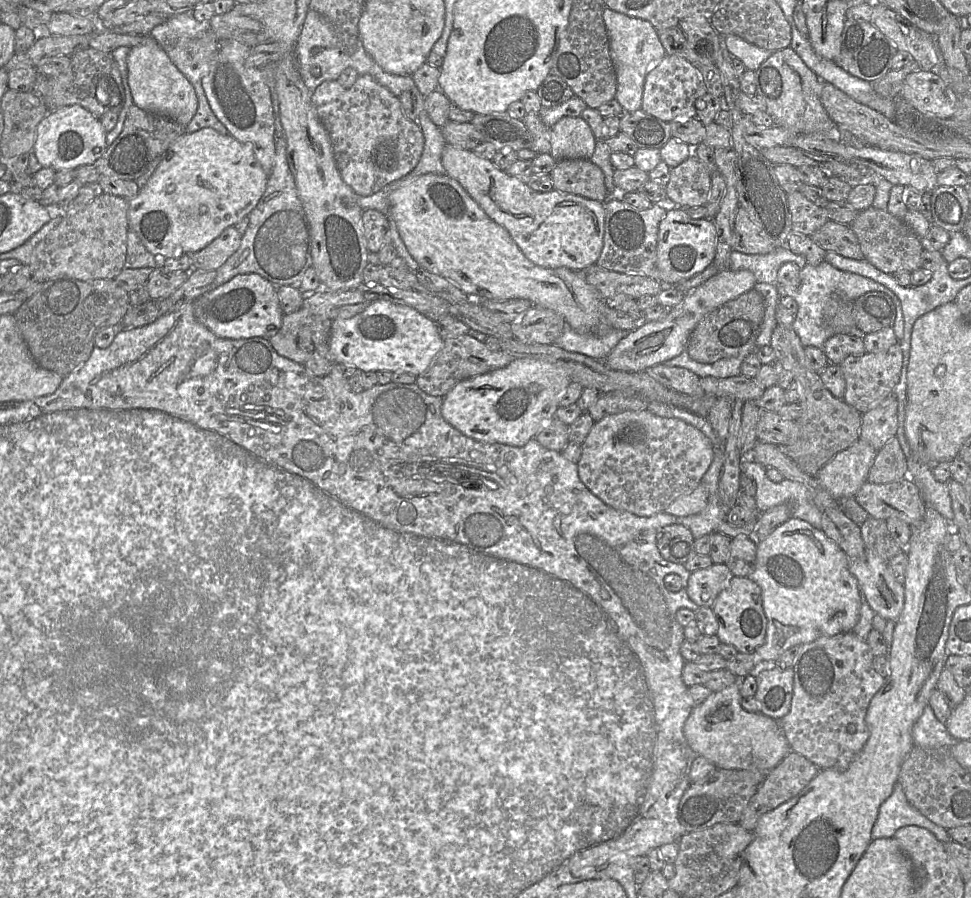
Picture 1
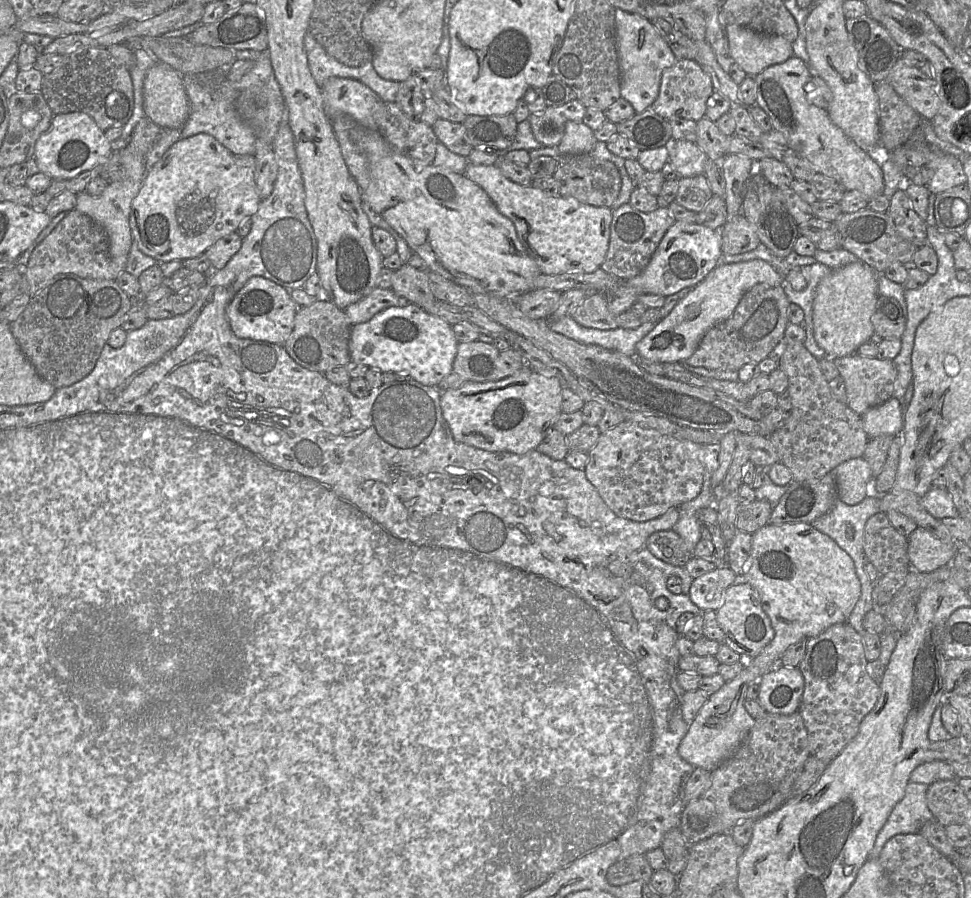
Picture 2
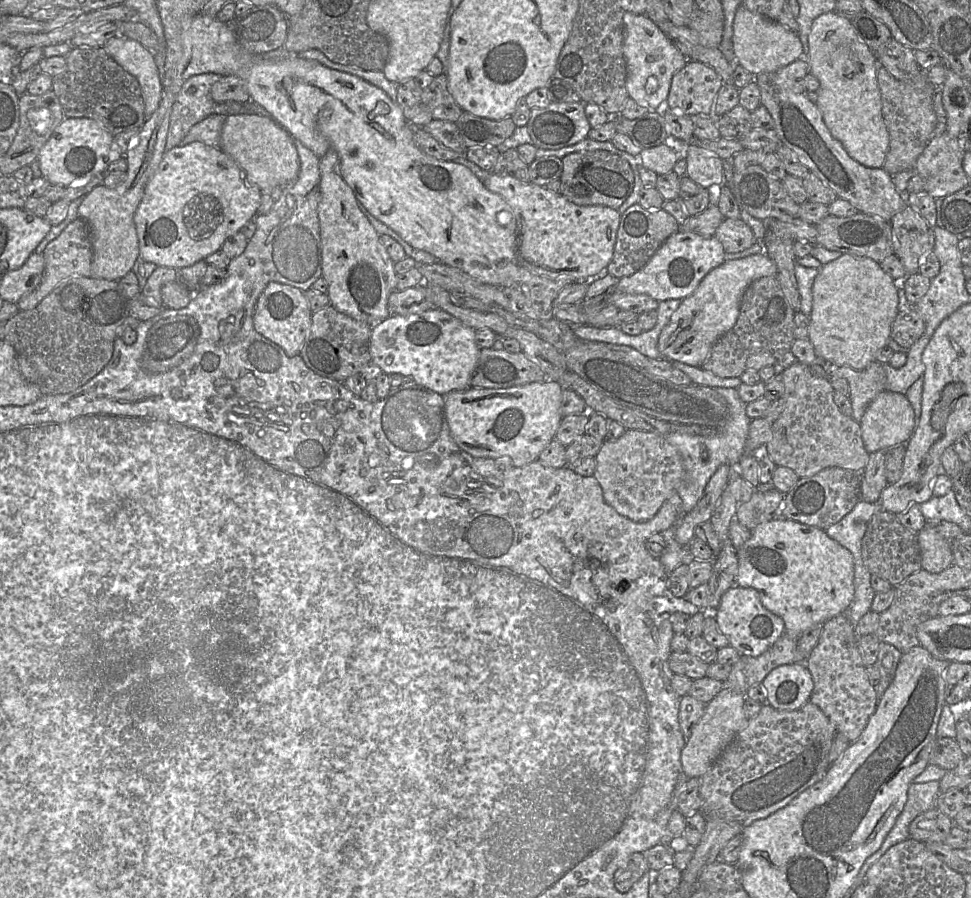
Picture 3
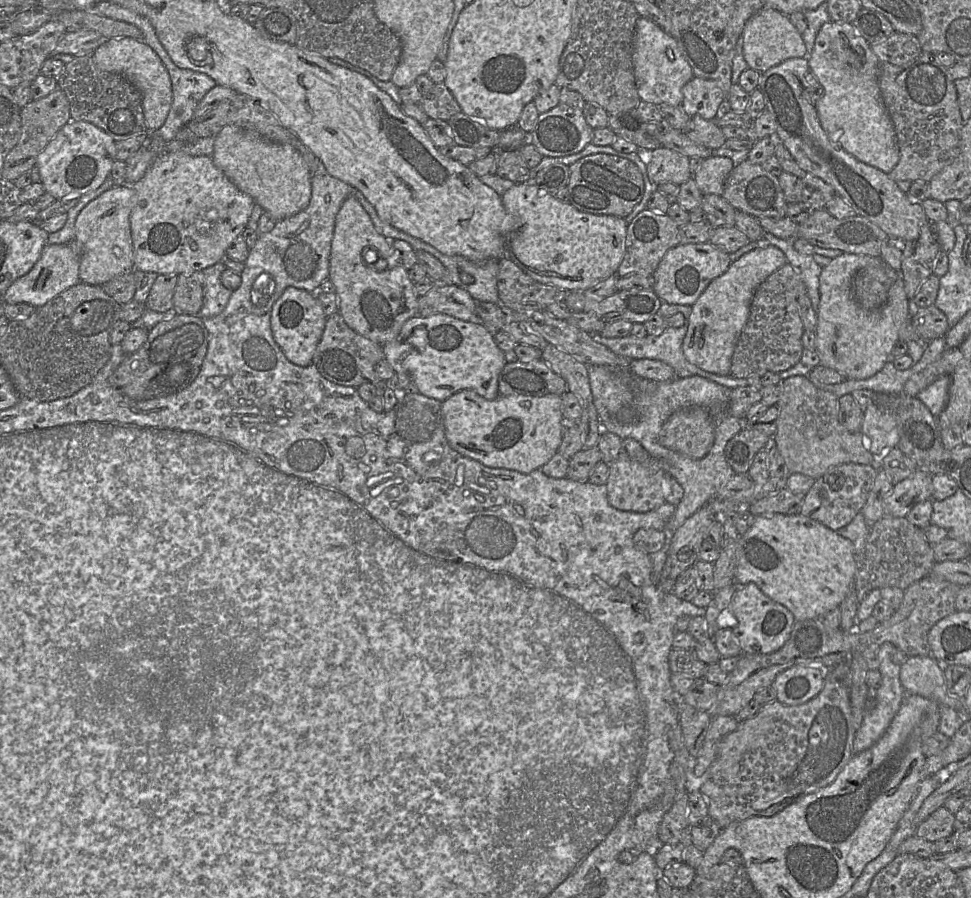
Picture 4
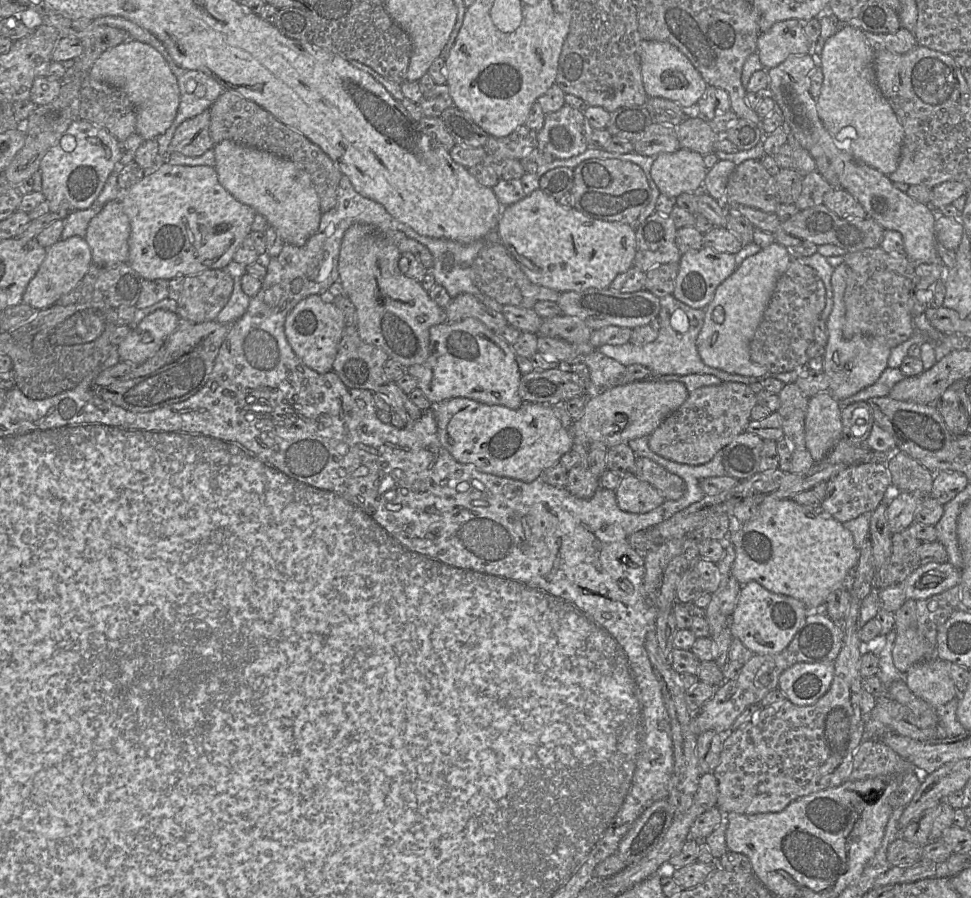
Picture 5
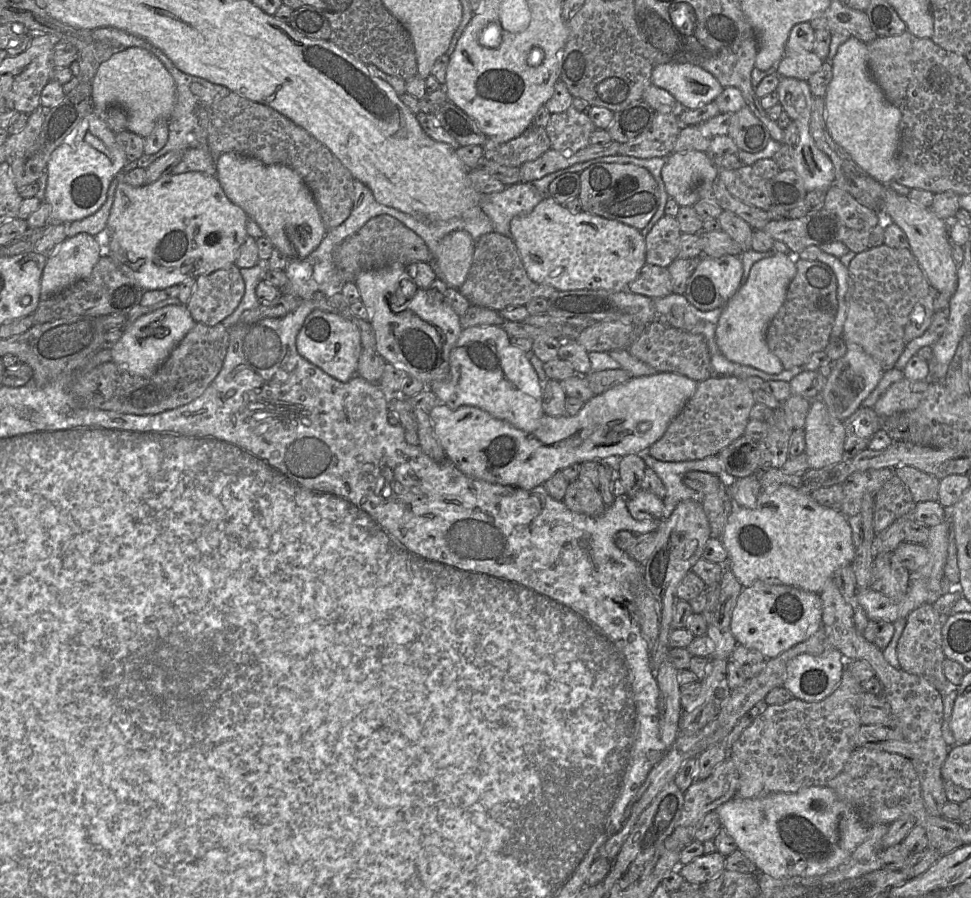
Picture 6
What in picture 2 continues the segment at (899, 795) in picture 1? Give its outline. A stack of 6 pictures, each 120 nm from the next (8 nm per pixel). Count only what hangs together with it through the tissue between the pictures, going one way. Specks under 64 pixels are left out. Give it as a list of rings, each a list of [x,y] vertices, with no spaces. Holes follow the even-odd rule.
[[[908,782],[905,795],[891,811],[879,831],[869,859],[878,859],[886,842],[897,834],[918,833],[928,821],[935,820],[926,801],[928,785]]]

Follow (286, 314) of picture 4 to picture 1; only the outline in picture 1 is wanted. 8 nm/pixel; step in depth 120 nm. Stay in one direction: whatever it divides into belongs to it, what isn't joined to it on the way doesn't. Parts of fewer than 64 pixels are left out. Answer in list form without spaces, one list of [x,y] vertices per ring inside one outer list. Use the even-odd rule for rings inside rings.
[[[247,273],[237,275],[202,294],[194,301],[194,315],[199,322],[220,338],[269,339],[281,328],[284,313],[280,307],[277,287],[259,274]]]

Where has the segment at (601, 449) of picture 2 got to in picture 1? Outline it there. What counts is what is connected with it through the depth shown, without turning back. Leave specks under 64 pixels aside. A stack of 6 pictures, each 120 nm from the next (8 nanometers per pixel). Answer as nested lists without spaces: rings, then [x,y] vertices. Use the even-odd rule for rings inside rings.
[[[647,409],[639,411],[624,411],[619,414],[606,416],[594,423],[582,444],[582,454],[577,462],[577,468],[578,475],[582,483],[590,492],[592,492],[608,506],[618,510],[630,512],[637,516],[652,516],[654,514],[664,512],[668,505],[679,496],[692,492],[701,483],[704,474],[708,470],[714,458],[714,454],[715,446],[712,441],[702,431],[679,418],[661,417],[651,413]]]

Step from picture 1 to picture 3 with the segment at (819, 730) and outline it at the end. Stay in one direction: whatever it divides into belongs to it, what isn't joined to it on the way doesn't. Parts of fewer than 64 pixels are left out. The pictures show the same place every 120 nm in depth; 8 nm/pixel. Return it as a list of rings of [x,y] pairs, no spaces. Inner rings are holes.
[[[847,613],[839,614],[824,622],[819,641],[805,661],[814,682],[809,701],[822,710],[837,733],[844,734],[850,743],[861,736],[879,700],[862,661],[859,637]]]

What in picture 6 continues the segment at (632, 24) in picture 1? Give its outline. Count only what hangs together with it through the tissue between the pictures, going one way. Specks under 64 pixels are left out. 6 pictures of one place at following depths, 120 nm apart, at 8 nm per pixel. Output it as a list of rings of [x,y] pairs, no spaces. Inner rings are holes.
[[[690,63],[654,66],[651,83],[670,92],[683,108],[695,109],[713,102],[724,87],[709,72]]]

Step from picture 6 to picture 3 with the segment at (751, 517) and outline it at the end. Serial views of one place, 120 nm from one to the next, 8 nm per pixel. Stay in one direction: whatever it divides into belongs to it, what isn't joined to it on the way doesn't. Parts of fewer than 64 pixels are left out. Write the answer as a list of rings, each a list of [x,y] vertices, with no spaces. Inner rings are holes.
[[[782,517],[773,518],[751,530],[750,538],[737,550],[737,558],[736,584],[757,590],[762,605],[783,619],[784,633],[790,637],[798,638],[809,627],[847,613],[854,599],[853,555],[818,527]]]

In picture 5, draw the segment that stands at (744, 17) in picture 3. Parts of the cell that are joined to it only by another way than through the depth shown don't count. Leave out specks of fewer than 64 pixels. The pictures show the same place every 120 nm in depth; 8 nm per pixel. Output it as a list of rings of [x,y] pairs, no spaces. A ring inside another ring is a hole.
[[[789,19],[776,22],[769,30],[761,32],[756,53],[765,69],[778,66],[788,56],[811,53],[812,45],[807,39],[803,22]]]

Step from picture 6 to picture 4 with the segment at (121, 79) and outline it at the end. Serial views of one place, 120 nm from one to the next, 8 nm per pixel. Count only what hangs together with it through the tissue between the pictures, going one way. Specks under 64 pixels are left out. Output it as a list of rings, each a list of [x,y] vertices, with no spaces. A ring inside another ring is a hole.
[[[111,38],[92,53],[92,58],[99,69],[123,75],[140,91],[148,131],[157,131],[166,121],[173,95],[169,73],[155,51],[134,38]]]

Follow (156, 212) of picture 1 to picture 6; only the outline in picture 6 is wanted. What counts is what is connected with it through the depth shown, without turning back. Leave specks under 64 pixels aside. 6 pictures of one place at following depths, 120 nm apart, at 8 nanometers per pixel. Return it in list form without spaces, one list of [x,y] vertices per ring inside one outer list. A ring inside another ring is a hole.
[[[166,172],[155,182],[139,187],[119,182],[103,230],[103,251],[144,291],[164,289],[234,264],[239,248],[248,236],[248,219],[246,212],[227,198],[216,176],[201,172]]]

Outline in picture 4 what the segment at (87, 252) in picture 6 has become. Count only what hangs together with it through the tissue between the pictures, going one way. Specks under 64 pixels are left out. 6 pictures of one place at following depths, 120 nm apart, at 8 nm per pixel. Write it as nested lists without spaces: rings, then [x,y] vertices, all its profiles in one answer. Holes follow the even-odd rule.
[[[46,244],[33,268],[14,281],[2,298],[6,304],[26,303],[39,308],[80,282],[79,267],[80,256],[69,244]]]

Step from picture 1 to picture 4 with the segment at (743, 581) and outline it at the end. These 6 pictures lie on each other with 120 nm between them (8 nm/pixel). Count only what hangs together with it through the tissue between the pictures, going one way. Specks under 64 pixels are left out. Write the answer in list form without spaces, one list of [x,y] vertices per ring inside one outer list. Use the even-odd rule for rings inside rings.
[[[754,582],[736,588],[730,602],[730,611],[737,619],[737,625],[731,631],[743,654],[770,654],[779,650],[789,638],[795,623],[793,614],[766,596]]]

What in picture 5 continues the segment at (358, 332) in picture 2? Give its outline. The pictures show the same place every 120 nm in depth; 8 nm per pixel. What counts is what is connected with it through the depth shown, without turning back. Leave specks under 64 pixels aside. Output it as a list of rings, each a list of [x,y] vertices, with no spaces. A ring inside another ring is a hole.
[[[476,319],[446,322],[430,328],[430,354],[425,363],[405,371],[417,380],[418,388],[432,404],[462,397],[518,409],[523,404],[518,394],[522,374],[511,346]]]

